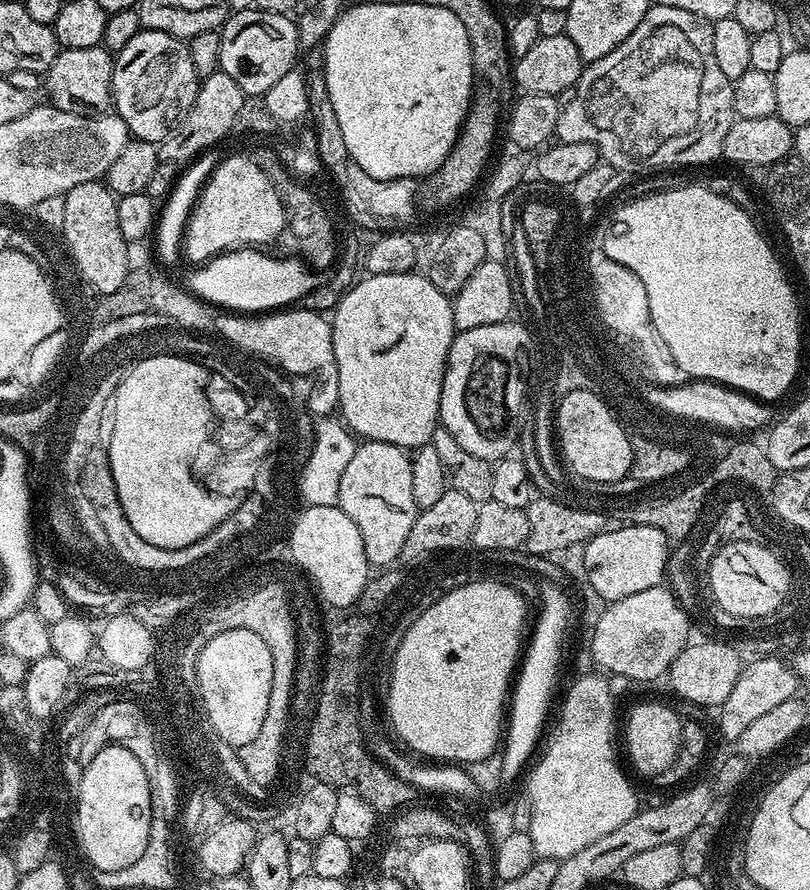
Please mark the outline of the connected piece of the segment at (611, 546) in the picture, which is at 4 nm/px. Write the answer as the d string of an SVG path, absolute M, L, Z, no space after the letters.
M629 524L611 532L605 530L584 545L584 575L587 587L605 602L630 598L638 590L661 587L669 558L669 539L652 525Z

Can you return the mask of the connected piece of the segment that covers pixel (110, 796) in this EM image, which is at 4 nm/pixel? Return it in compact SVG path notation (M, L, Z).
M107 744L83 765L78 779L76 816L78 832L76 841L79 851L97 872L126 870L142 858L146 842L150 838L150 782L142 762L117 744Z

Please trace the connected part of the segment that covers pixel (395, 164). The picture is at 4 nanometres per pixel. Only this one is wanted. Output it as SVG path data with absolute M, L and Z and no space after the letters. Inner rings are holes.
M383 2L377 4L356 4L345 7L340 16L334 22L322 43L324 60L322 67L329 88L330 102L333 103L334 112L338 116L338 126L342 128L343 141L349 151L349 157L358 166L370 174L371 178L378 180L410 179L431 177L439 168L442 161L450 154L450 150L456 145L456 138L460 135L460 128L464 125L464 118L468 115L468 107L474 97L472 90L472 78L474 71L472 67L472 56L470 39L466 29L448 9L440 6L424 5L386 5Z

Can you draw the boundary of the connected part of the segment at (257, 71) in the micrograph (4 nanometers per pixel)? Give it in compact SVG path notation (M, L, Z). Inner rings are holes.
M262 10L233 11L219 29L222 42L220 71L230 74L245 97L259 96L274 86L278 78L297 67L296 52L301 51L297 21L283 12Z

